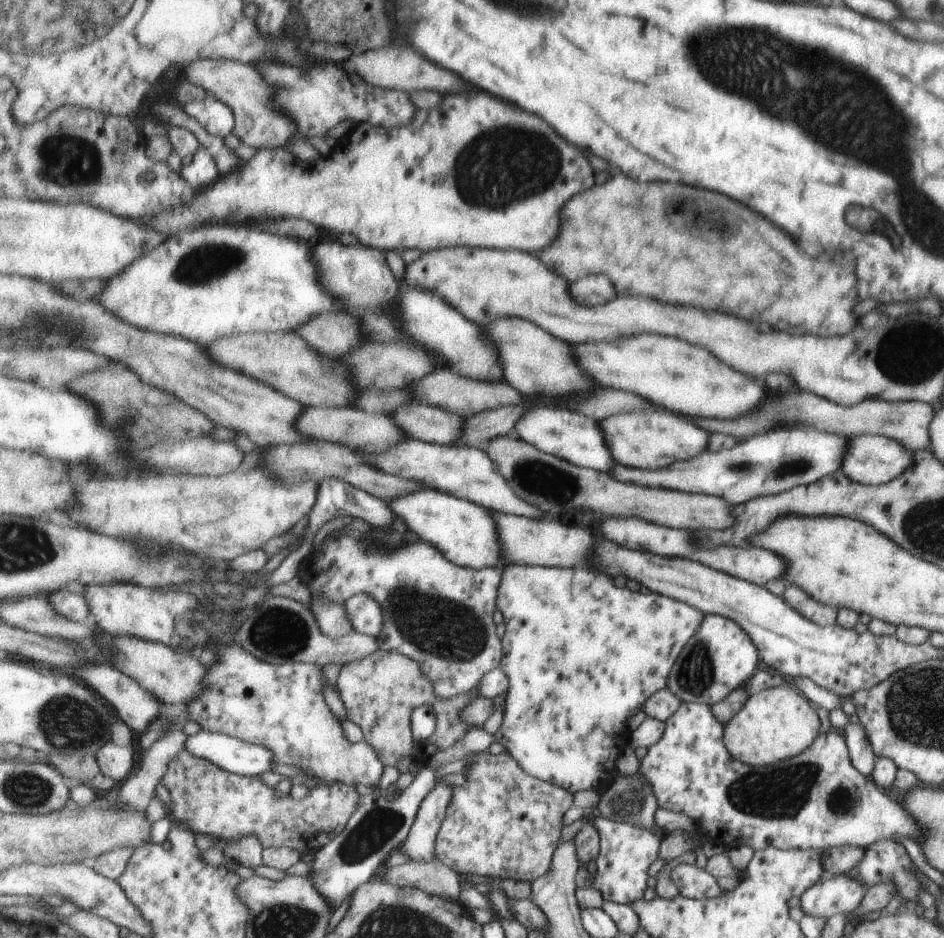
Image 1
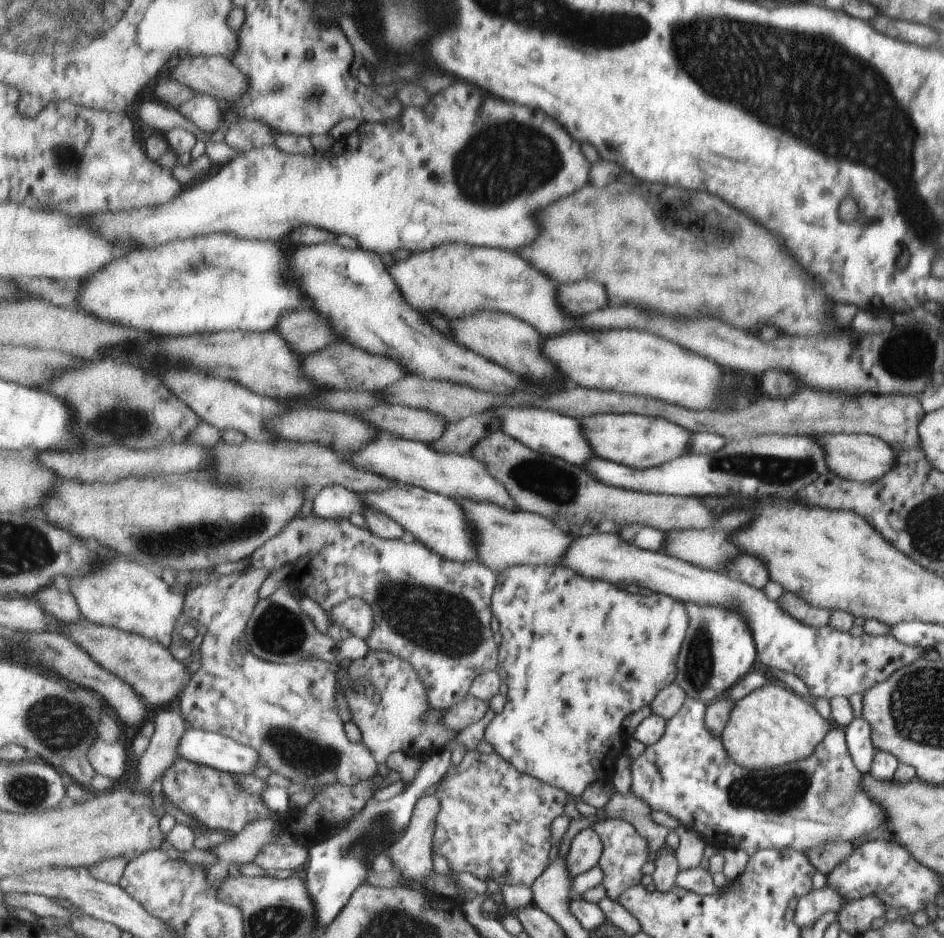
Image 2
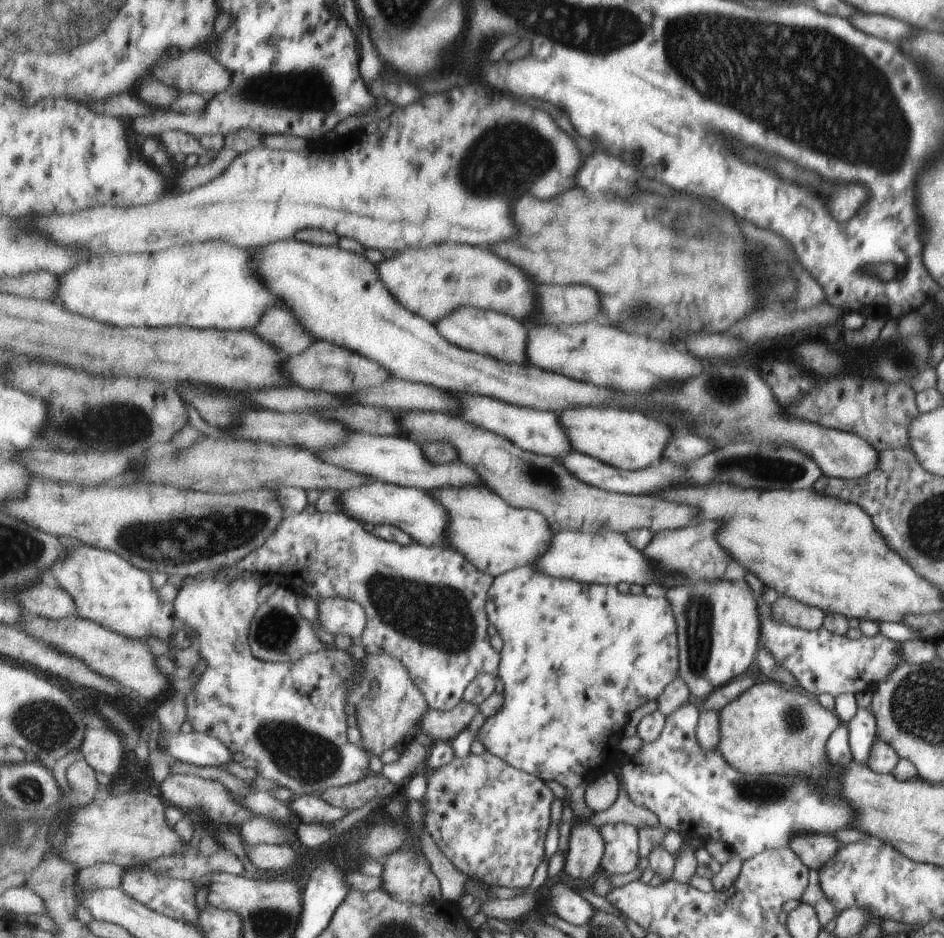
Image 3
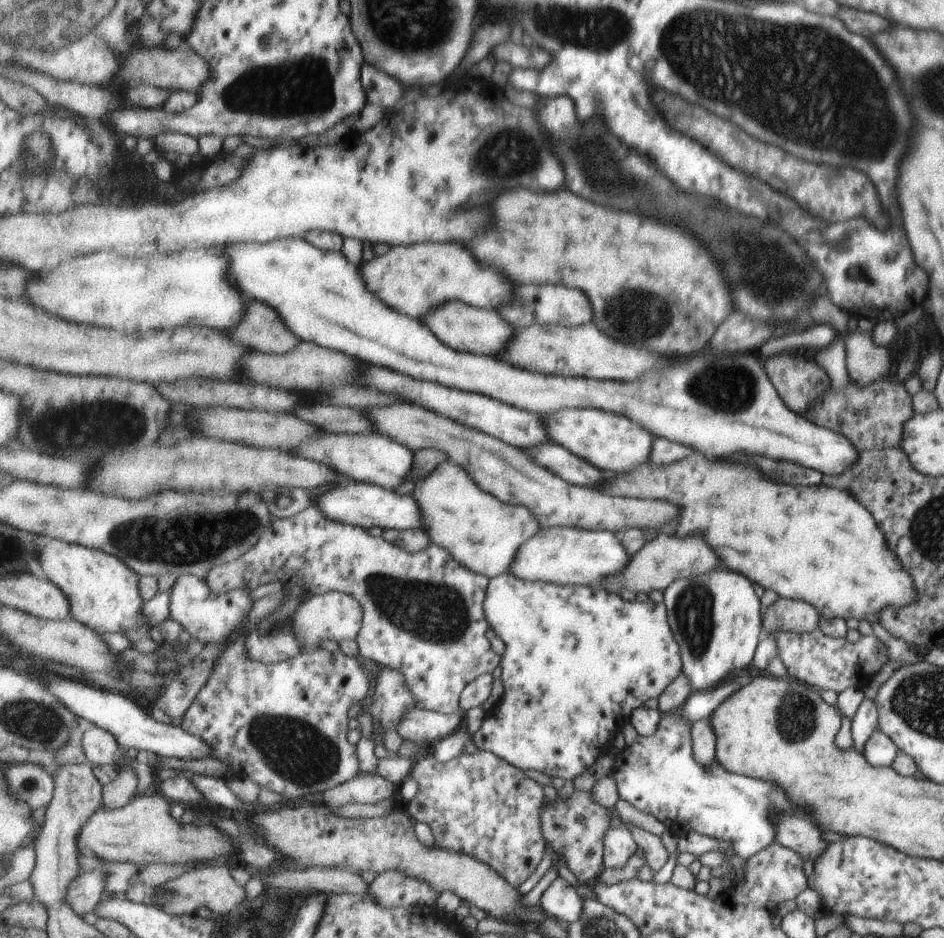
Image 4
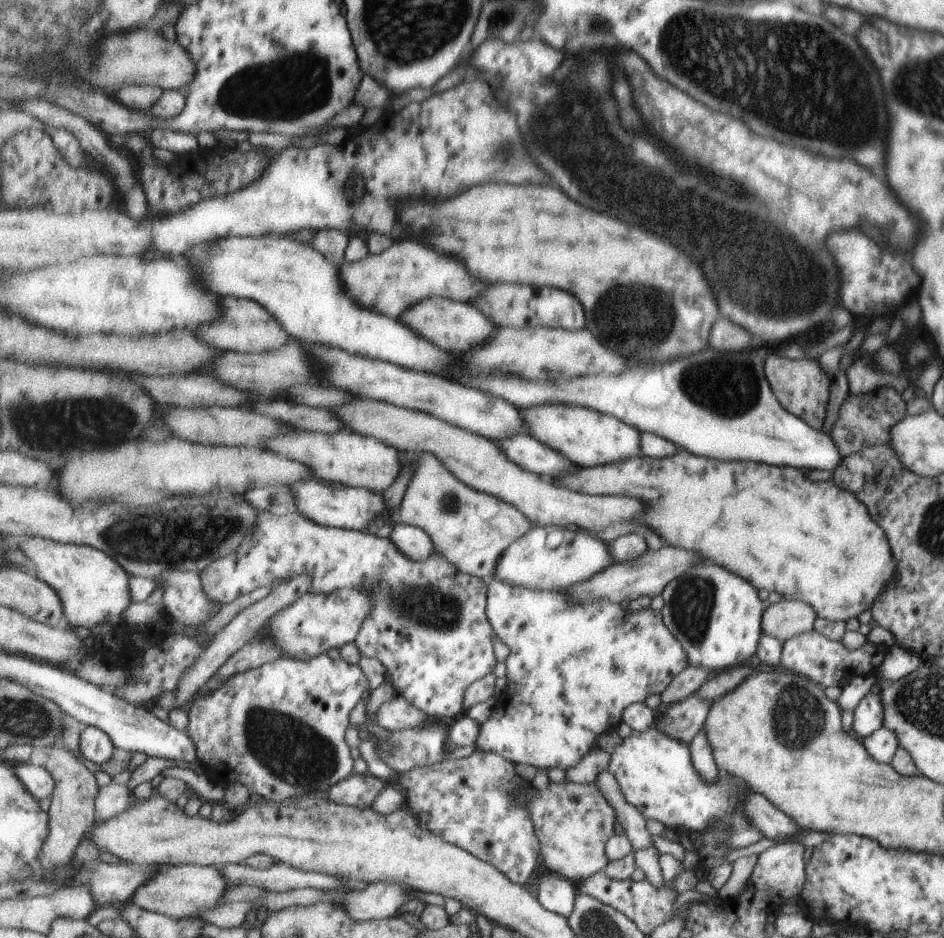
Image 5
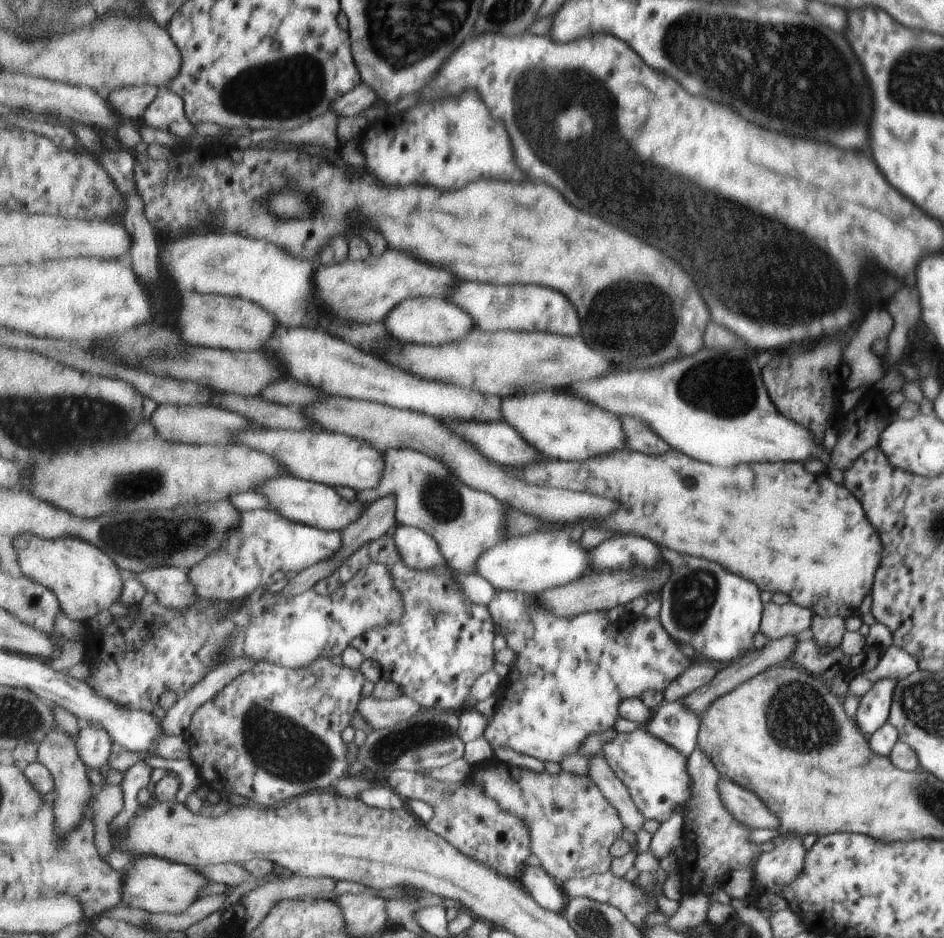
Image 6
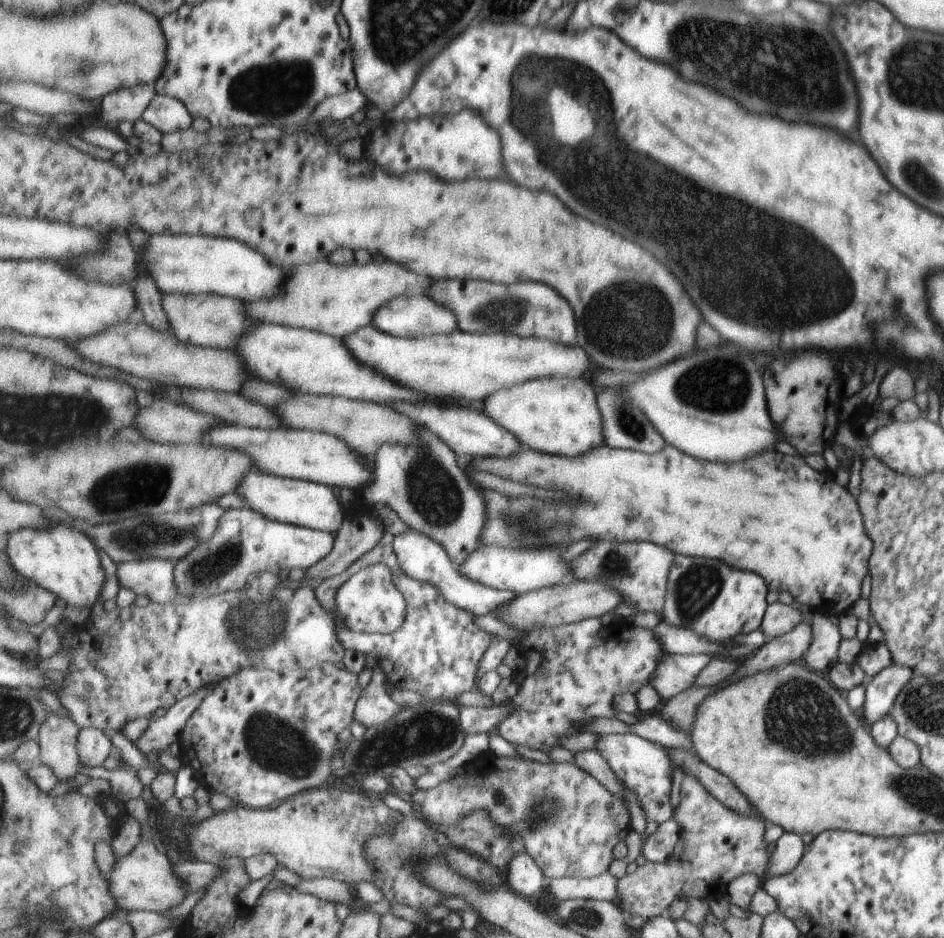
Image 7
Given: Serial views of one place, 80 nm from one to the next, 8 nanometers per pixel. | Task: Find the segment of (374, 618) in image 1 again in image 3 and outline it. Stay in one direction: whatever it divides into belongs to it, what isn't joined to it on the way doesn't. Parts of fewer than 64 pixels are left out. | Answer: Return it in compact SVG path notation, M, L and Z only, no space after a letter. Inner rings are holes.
M328 598L319 604L320 617L317 629L333 635L346 634L361 642L368 626L366 608L356 600L348 598Z

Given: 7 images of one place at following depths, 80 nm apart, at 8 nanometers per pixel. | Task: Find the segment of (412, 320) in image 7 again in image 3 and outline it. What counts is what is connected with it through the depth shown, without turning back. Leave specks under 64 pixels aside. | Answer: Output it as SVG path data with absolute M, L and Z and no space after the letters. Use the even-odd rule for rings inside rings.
M468 306L462 310L458 308L456 312L446 316L444 320L440 320L436 326L440 328L440 332L444 332L444 336L448 340L452 340L452 344L460 344L462 348L476 350L476 352L482 352L488 356L496 356L496 358L508 360L508 362L520 362L520 364L526 362L528 328L508 314Z

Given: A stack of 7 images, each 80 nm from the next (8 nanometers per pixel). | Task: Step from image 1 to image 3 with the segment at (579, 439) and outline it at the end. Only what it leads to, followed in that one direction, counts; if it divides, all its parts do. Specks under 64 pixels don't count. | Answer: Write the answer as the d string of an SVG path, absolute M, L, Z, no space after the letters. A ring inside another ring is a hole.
M460 396L462 398L462 416L468 418L468 422L478 424L482 428L488 428L496 434L502 434L510 440L514 440L516 444L520 444L520 448L528 448L530 452L540 452L540 455L546 454L553 458L562 458L570 452L570 444L568 438L560 426L560 416L554 412L540 412L534 408L520 408L502 400L494 400L488 396Z

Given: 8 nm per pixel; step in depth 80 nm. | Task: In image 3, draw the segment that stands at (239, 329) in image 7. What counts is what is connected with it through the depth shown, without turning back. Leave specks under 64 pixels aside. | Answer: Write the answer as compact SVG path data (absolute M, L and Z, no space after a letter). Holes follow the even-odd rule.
M276 306L266 312L262 324L254 332L266 342L272 342L284 358L302 354L306 352L306 346L314 344L314 336L304 332L294 314L284 306Z

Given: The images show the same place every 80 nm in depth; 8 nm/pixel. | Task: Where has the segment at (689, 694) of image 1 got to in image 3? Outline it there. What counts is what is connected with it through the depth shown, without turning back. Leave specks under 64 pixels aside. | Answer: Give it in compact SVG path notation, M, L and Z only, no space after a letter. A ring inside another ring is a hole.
M744 580L676 584L666 596L679 625L679 678L687 684L691 699L703 701L712 692L746 674L758 650L760 618L754 594Z

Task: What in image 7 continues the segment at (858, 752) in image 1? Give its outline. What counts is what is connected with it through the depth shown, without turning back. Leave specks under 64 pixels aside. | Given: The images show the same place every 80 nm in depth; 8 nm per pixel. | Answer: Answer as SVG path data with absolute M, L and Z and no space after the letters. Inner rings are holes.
M893 662L865 684L865 703L860 712L867 724L874 724L880 717L890 714L897 694L913 677L914 671L908 665Z

